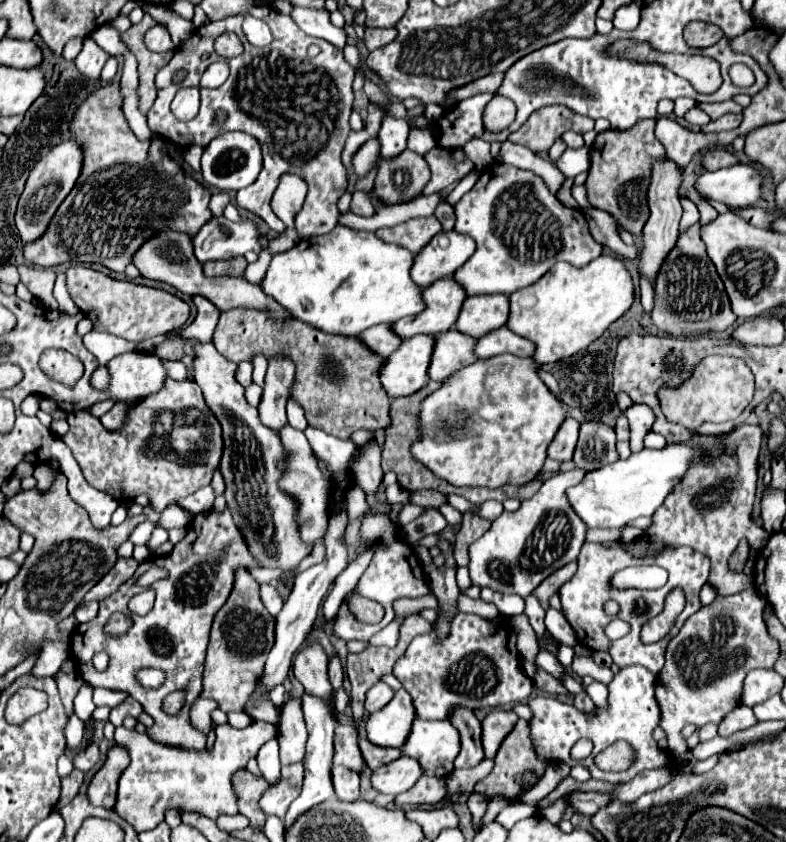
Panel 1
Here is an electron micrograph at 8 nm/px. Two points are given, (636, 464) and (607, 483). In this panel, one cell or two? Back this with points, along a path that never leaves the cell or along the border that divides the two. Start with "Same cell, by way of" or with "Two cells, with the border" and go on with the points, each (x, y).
Same cell, by way of (621, 474)

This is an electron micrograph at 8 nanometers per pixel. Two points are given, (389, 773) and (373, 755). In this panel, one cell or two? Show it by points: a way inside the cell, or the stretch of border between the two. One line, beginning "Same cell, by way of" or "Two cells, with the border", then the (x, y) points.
Two cells, with the border (372, 771), (384, 764), (392, 763), (403, 755)

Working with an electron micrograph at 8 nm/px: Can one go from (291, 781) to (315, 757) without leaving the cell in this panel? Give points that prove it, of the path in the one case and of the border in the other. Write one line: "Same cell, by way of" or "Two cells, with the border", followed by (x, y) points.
Two cells, with the border (283, 820), (289, 805), (300, 796), (301, 789), (303, 788), (304, 769), (302, 762)

